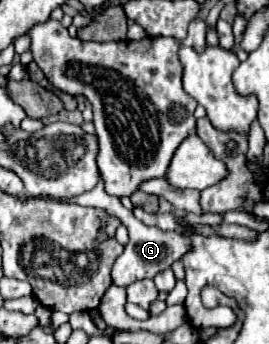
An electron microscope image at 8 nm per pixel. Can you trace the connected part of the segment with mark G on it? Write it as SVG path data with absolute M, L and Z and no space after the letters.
M100 177L98 185L78 197L72 197L68 199L70 203L78 203L78 205L88 205L88 207L104 207L108 213L120 217L120 221L128 227L128 235L130 235L130 241L128 245L124 247L124 253L114 261L114 267L112 267L112 283L118 285L118 287L128 287L132 285L134 281L140 281L140 279L146 279L146 277L154 277L156 273L168 269L176 259L182 259L182 255L190 249L190 241L186 237L182 237L182 233L178 231L162 231L158 227L148 227L144 225L142 221L138 221L122 203L118 197L110 197L104 189L104 181Z

